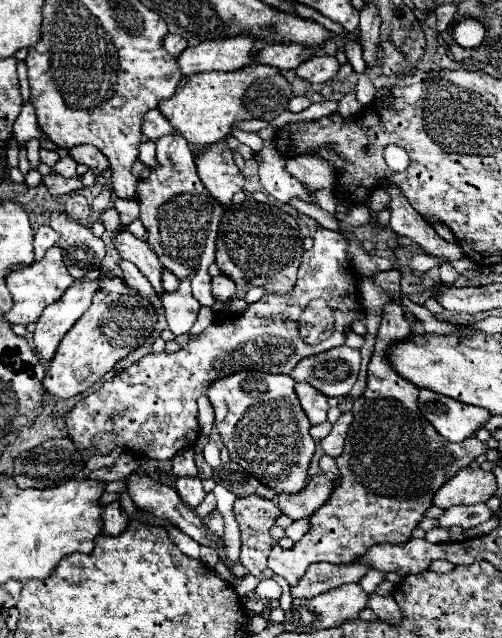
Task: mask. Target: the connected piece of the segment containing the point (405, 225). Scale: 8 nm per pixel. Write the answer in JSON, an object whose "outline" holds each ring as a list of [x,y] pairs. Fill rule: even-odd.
{"outline":[[[387,184],[385,190],[391,196],[391,230],[399,236],[411,238],[417,246],[421,246],[425,252],[433,256],[443,256],[449,260],[461,260],[463,250],[459,244],[445,242],[443,238],[437,236],[433,226],[429,226],[423,216],[419,216],[407,198],[401,194],[401,190],[393,184]]]}

